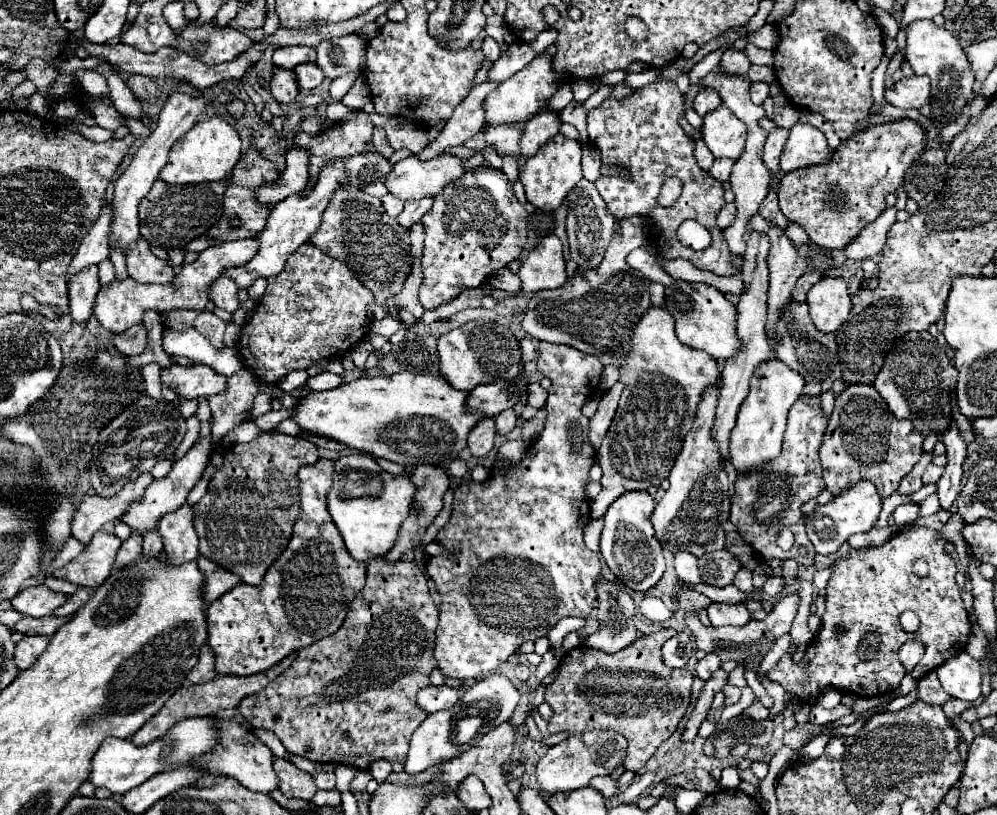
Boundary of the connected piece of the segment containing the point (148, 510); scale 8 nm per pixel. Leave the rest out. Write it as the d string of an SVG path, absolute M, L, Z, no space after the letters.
M201 440L199 444L195 444L179 462L173 464L171 472L161 478L161 480L155 480L149 484L149 488L145 490L143 498L137 500L137 502L131 502L131 506L123 512L121 520L131 528L131 532L137 532L137 534L147 534L151 528L157 528L159 520L167 514L167 512L175 512L175 508L179 508L189 490L197 484L197 480L201 478L201 474L205 472L207 464L209 464L209 456L211 456L211 440Z

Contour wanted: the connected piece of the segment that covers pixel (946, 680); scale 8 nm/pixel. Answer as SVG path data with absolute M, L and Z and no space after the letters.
M961 652L941 664L937 670L939 682L943 690L959 700L977 700L981 696L981 668L979 664L967 654Z

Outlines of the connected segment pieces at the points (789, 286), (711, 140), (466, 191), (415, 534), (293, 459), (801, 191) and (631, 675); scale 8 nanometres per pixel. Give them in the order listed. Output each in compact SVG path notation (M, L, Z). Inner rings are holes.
M759 213L751 218L751 226L753 226L753 230L765 232L765 234L769 234L769 238L771 238L771 250L769 250L769 270L771 270L771 274L769 274L767 336L769 336L769 344L771 344L771 348L773 348L773 346L775 346L775 338L773 338L773 336L775 336L775 320L779 318L781 310L785 308L785 304L787 304L787 300L789 300L789 296L791 296L791 290L793 290L797 278L803 276L803 274L807 274L807 272L811 270L811 256L805 256L805 258L803 258L803 256L799 254L799 250L791 244L791 240L789 240L779 228L769 226L769 222Z
M717 108L703 118L703 140L715 158L737 160L743 154L747 126L729 110Z
M477 168L465 174L465 178L443 188L439 196L435 196L433 208L421 218L425 226L425 248L423 248L423 284L419 288L419 300L425 310L435 310L441 304L455 300L465 288L477 288L489 280L497 270L505 268L511 260L521 256L523 246L527 244L529 230L529 214L517 202L513 188L505 174L495 168Z
M417 466L411 474L411 482L415 484L417 494L407 520L401 524L395 546L383 556L385 560L401 560L407 550L417 548L425 530L443 508L443 494L449 488L449 478L441 468Z
M263 432L247 444L233 444L223 454L223 466L209 480L205 496L195 504L195 530L199 536L199 554L213 560L221 568L235 572L243 584L259 586L267 568L287 548L293 524L299 516L297 470L305 464L315 464L317 460L317 446L313 442L281 432Z
M913 120L889 122L889 124L873 126L865 132L857 132L851 140L847 140L847 144L843 142L835 150L829 164L809 166L797 172L783 174L777 190L779 208L789 222L799 224L809 234L815 246L825 250L841 250L887 208L885 194L893 194L903 184L905 170L921 152L923 152L923 128Z
M671 628L653 632L637 638L635 644L629 644L627 648L615 654L605 654L587 646L569 650L561 660L557 680L545 690L545 700L553 710L553 716L549 718L549 734L559 734L559 732L581 734L585 730L615 730L629 740L627 760L623 766L627 770L639 772L645 766L645 762L655 754L655 750L677 730L677 724L681 722L681 718L689 708L691 684L693 684L691 670L669 668L663 664L661 658L661 646L671 636L675 636L675 630Z

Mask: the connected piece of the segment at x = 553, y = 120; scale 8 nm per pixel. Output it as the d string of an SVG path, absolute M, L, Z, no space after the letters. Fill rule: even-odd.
M543 110L539 116L533 116L525 122L525 134L521 138L521 158L519 164L523 164L529 156L533 156L551 136L559 134L561 118L555 110Z

